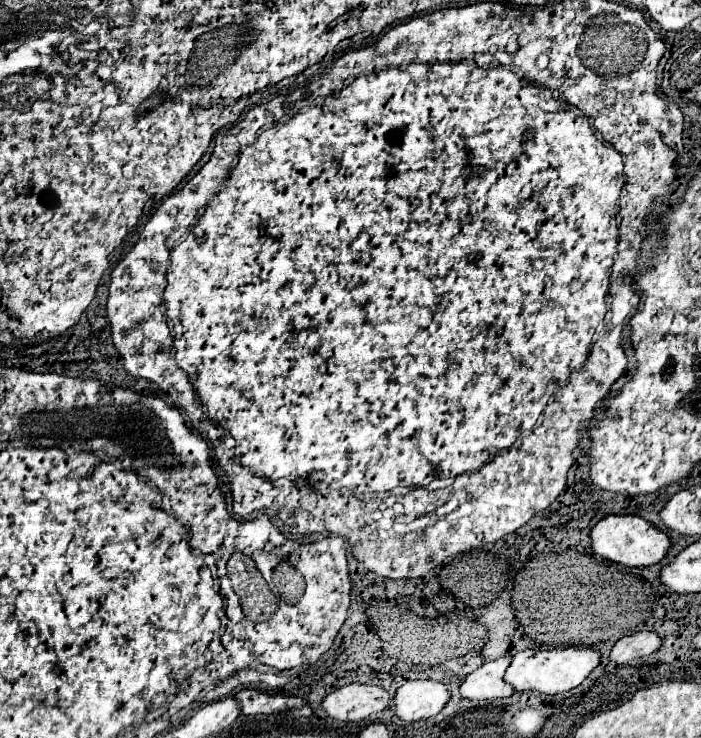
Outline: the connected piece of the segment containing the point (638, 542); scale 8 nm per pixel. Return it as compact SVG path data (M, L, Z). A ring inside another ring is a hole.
M607 515L591 529L591 549L595 555L601 555L609 561L627 565L627 567L647 567L653 563L659 563L667 549L671 547L669 537L655 529L651 523L637 515Z

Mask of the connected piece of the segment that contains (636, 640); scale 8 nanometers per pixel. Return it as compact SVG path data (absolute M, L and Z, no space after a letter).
M641 631L641 633L635 633L635 635L629 635L629 637L621 637L611 653L609 653L609 661L613 663L627 663L631 659L637 659L637 657L643 657L643 655L649 655L653 651L657 651L661 647L661 637L653 631Z

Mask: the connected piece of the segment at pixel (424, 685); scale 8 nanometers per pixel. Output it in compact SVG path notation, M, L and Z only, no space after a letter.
M405 681L395 691L395 713L403 721L419 721L437 715L449 701L449 689L437 681Z

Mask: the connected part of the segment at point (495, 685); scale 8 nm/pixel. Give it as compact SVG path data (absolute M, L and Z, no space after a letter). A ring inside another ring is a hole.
M499 657L489 661L469 673L459 687L463 699L497 699L497 697L511 697L515 691L503 681L503 673L509 665L511 657Z

